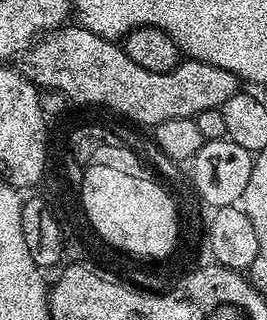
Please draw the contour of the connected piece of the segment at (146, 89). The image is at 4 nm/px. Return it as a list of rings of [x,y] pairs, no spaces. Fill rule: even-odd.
[[[73,25],[69,31],[64,30],[57,29],[33,42],[19,60],[20,74],[35,83],[37,88],[61,91],[65,100],[71,102],[73,99],[76,103],[93,103],[96,107],[109,107],[110,110],[117,111],[136,123],[145,123],[148,129],[155,129],[162,121],[191,119],[206,109],[221,108],[226,101],[230,101],[230,97],[238,94],[242,87],[241,80],[237,79],[234,73],[191,57],[181,61],[170,73],[150,73],[142,69],[142,65],[134,65],[134,61],[126,57],[123,46],[116,44],[115,47],[110,41],[111,38],[95,35],[93,31],[87,31],[79,25]]]

